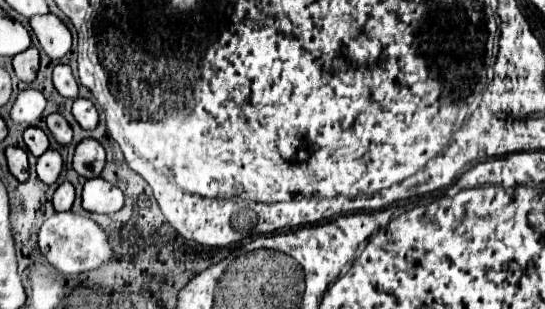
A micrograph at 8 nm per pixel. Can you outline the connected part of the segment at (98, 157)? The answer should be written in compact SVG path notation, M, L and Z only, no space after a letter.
M83 139L73 155L73 169L85 179L99 177L105 165L105 149L95 139Z

